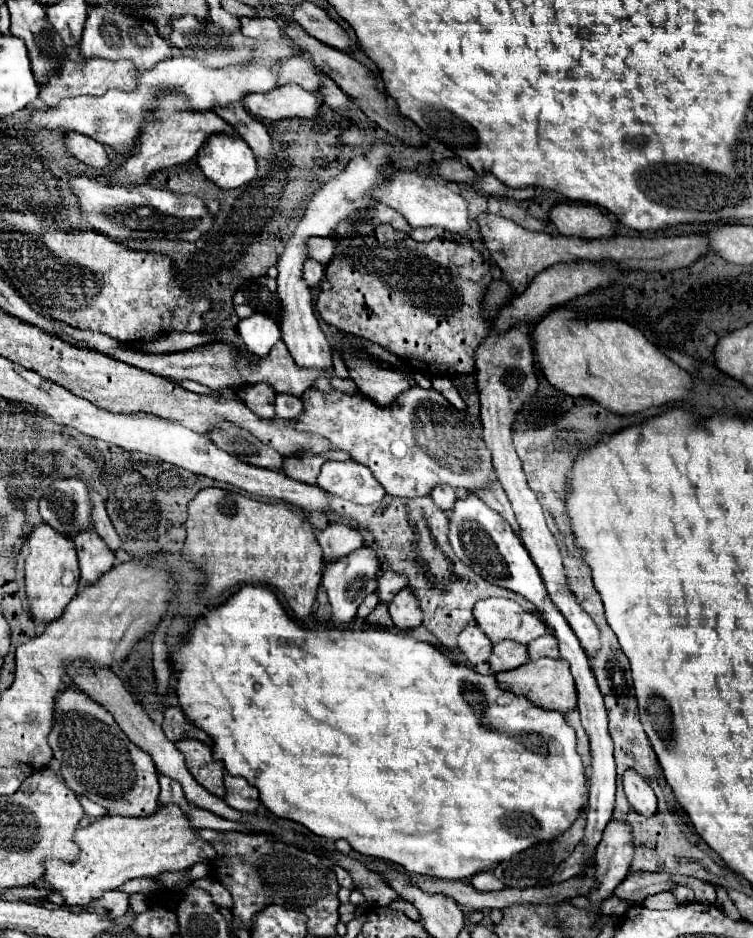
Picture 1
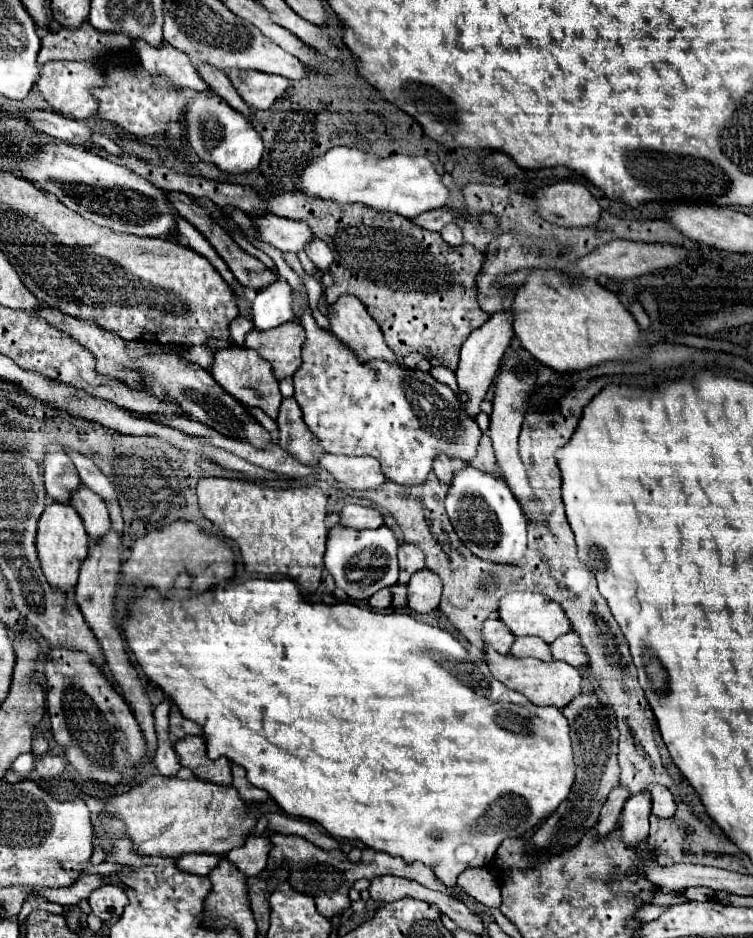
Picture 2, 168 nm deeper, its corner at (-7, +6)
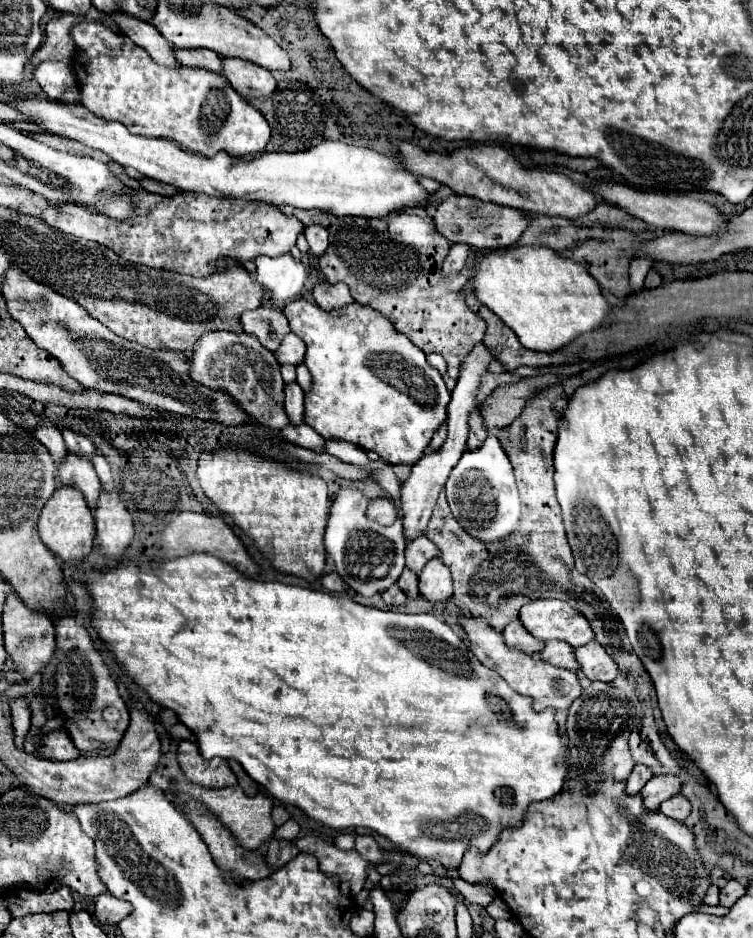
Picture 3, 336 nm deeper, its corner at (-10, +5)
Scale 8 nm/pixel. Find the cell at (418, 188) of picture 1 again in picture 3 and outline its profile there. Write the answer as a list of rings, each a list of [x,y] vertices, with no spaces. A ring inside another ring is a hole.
[[[31,98],[23,100],[15,106],[23,114],[29,114],[33,122],[57,136],[77,140],[81,144],[87,144],[91,148],[103,150],[109,154],[115,162],[121,166],[131,166],[137,172],[141,172],[147,178],[153,178],[163,184],[171,184],[179,190],[187,192],[203,192],[209,196],[225,196],[225,198],[243,198],[243,200],[263,200],[271,204],[291,204],[295,208],[319,208],[323,212],[329,212],[333,216],[363,216],[363,218],[385,218],[393,212],[401,212],[405,208],[423,206],[423,202],[429,200],[429,192],[419,184],[417,176],[403,168],[403,164],[395,158],[389,158],[381,152],[375,152],[371,148],[359,148],[345,142],[331,142],[325,140],[319,146],[313,146],[303,152],[295,154],[261,154],[257,158],[245,160],[245,158],[231,158],[225,152],[219,152],[213,158],[205,158],[199,154],[191,154],[187,150],[181,150],[175,142],[165,138],[145,138],[131,134],[125,126],[119,122],[105,122],[97,118],[93,112],[89,112],[81,104],[59,104],[47,98]]]

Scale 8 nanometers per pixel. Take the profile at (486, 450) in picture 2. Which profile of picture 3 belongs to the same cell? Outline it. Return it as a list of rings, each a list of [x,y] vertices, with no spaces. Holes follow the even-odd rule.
[[[473,412],[469,416],[469,450],[477,450],[487,438],[487,428],[485,428],[485,422],[483,422],[483,416],[481,412]]]

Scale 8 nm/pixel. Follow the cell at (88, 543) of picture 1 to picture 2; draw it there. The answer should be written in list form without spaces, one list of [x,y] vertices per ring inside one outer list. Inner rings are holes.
[[[80,483],[78,489],[74,489],[74,493],[70,495],[70,503],[80,513],[92,541],[100,539],[106,533],[106,529],[110,529],[110,517],[108,517],[106,503],[86,485]]]

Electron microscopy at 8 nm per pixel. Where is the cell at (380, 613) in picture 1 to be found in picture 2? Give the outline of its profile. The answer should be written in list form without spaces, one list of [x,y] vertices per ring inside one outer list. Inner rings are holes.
[[[394,585],[392,587],[392,595],[394,595],[392,607],[396,607],[396,609],[406,607],[406,603],[408,603],[408,589],[406,589],[406,585]]]

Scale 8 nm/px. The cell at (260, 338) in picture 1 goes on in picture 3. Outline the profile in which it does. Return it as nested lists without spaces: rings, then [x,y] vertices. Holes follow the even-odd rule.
[[[283,254],[277,258],[259,256],[255,258],[257,264],[257,282],[265,286],[269,300],[283,308],[285,304],[293,302],[307,278],[305,266],[301,262],[295,262],[291,254]]]

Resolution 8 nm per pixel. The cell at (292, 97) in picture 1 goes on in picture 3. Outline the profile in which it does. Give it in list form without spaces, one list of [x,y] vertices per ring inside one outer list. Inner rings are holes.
[[[223,58],[223,74],[231,82],[233,90],[245,100],[267,98],[277,88],[277,80],[269,70],[247,60]]]

